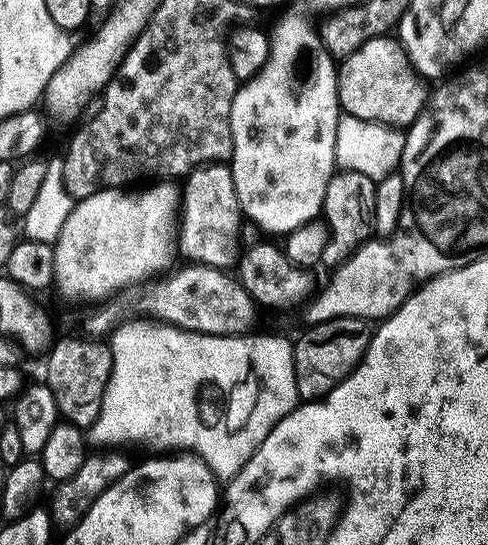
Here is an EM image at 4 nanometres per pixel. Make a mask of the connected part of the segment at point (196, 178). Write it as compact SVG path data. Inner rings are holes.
M212 163L204 167L197 167L189 175L185 176L184 184L180 191L180 226L176 240L177 250L183 260L196 263L207 263L209 267L221 267L230 269L235 266L240 255L238 245L238 230L244 222L244 216L238 210L238 198L234 196L234 182L229 166L222 163Z

